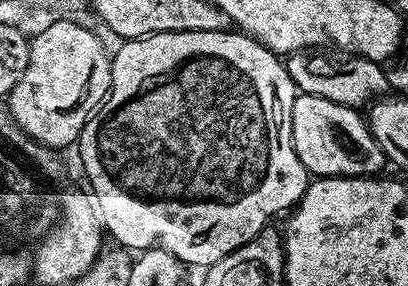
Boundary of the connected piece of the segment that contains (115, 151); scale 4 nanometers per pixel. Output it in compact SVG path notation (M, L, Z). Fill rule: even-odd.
M240 30L168 32L144 36L141 40L126 40L123 48L112 55L111 59L113 73L109 92L83 126L79 149L81 148L81 164L89 179L88 187L97 205L104 231L108 235L110 232L121 243L118 245L122 249L162 248L175 254L175 258L182 260L186 266L198 264L198 269L204 270L227 254L239 250L239 246L251 242L272 221L269 220L272 216L279 215L284 208L292 209L301 201L311 173L305 169L303 162L299 162L299 154L295 154L293 145L291 110L299 93L278 53L270 52L260 40L255 40Z

